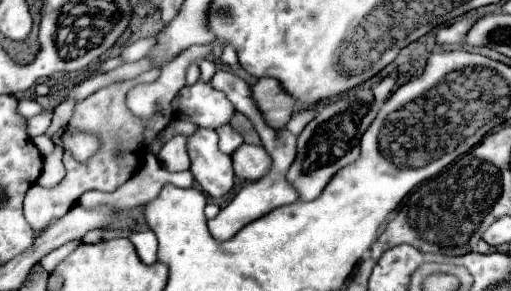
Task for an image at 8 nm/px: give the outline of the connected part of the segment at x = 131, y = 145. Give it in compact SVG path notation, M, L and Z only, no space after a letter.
M126 80L112 84L108 88L102 88L88 96L84 102L76 104L74 114L68 122L70 130L76 132L90 132L100 140L100 148L96 154L92 154L86 162L78 162L72 158L70 152L64 152L64 168L66 176L64 180L54 186L54 188L44 188L34 184L24 200L24 216L28 224L36 230L42 232L50 222L62 218L84 192L88 190L100 190L100 192L114 192L118 186L122 186L142 164L142 132L144 132L144 122L136 118L128 106L126 106L126 94L132 86L136 86L140 80Z

